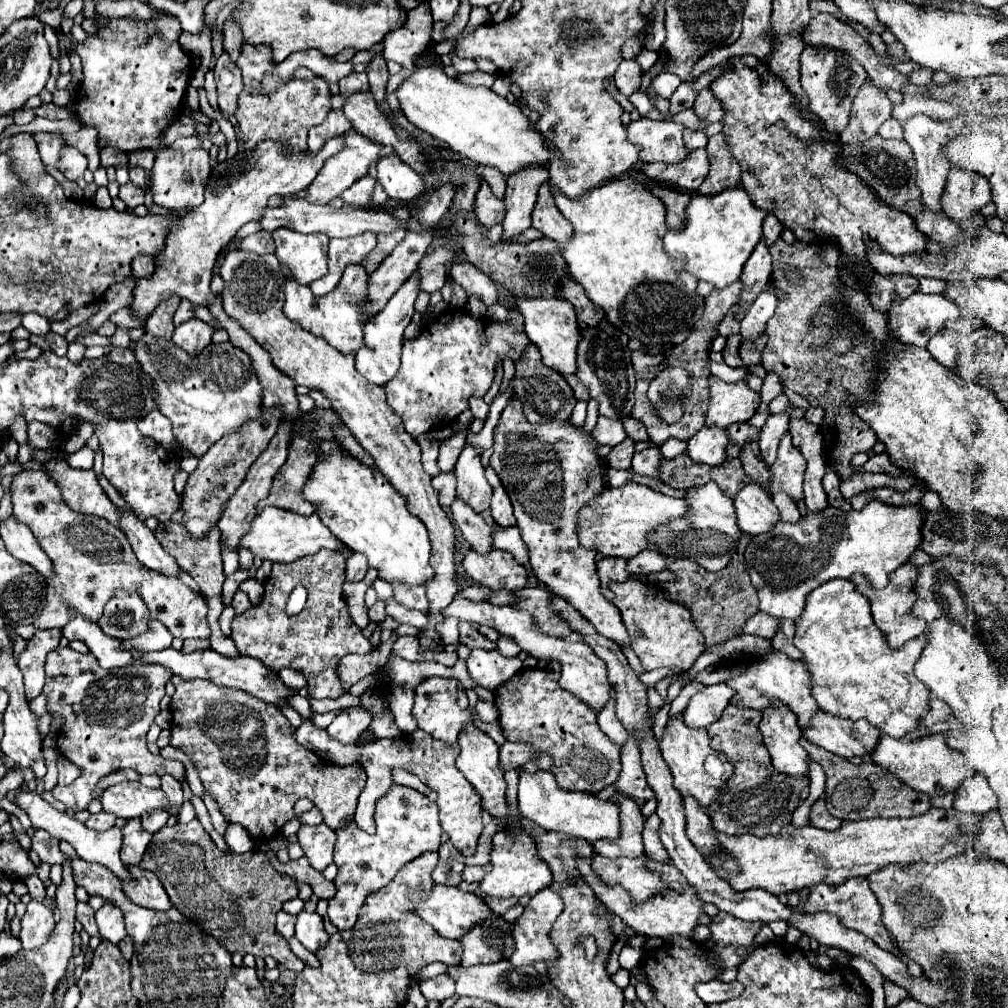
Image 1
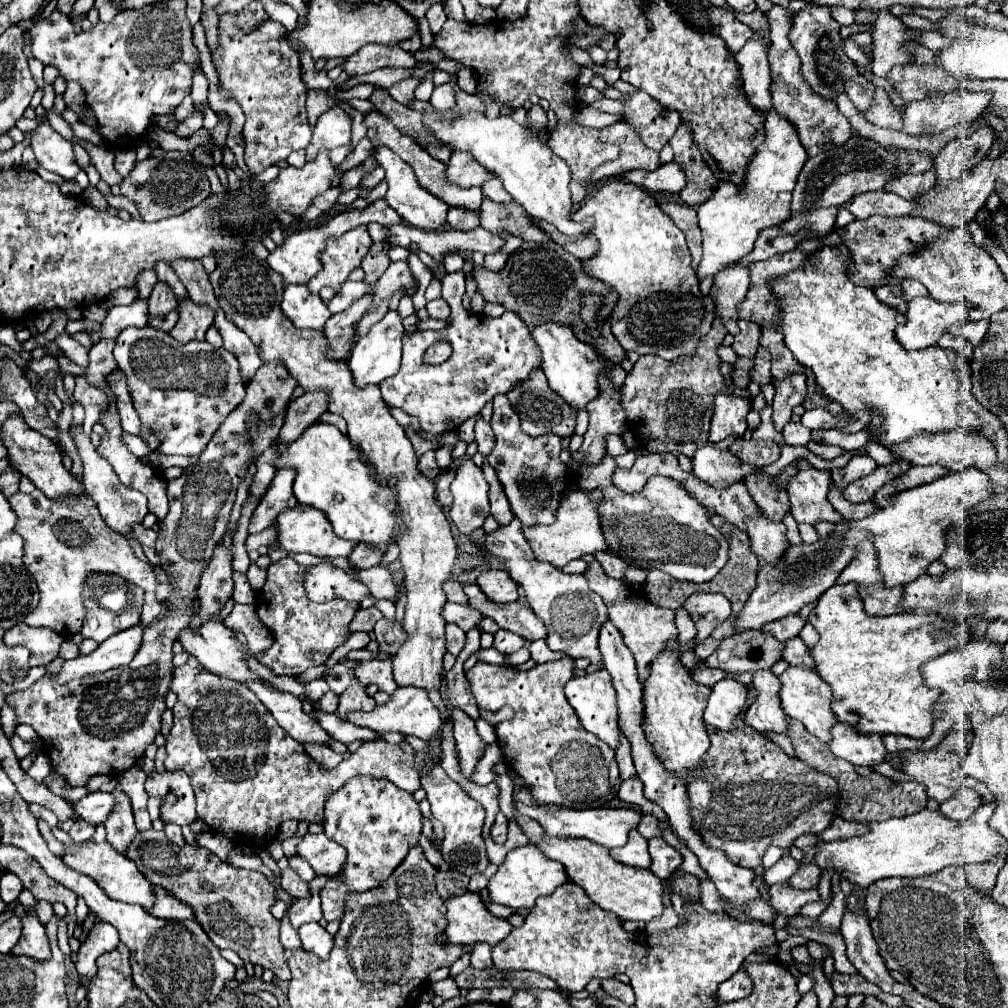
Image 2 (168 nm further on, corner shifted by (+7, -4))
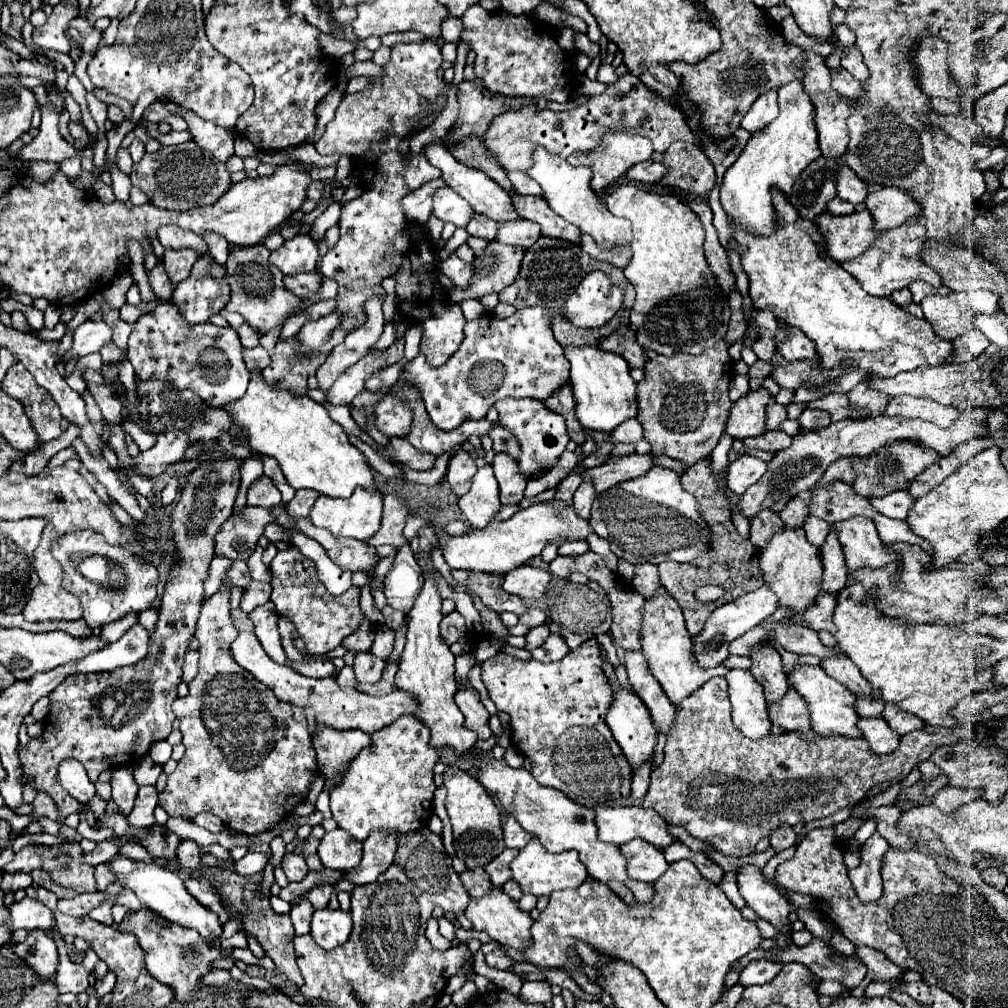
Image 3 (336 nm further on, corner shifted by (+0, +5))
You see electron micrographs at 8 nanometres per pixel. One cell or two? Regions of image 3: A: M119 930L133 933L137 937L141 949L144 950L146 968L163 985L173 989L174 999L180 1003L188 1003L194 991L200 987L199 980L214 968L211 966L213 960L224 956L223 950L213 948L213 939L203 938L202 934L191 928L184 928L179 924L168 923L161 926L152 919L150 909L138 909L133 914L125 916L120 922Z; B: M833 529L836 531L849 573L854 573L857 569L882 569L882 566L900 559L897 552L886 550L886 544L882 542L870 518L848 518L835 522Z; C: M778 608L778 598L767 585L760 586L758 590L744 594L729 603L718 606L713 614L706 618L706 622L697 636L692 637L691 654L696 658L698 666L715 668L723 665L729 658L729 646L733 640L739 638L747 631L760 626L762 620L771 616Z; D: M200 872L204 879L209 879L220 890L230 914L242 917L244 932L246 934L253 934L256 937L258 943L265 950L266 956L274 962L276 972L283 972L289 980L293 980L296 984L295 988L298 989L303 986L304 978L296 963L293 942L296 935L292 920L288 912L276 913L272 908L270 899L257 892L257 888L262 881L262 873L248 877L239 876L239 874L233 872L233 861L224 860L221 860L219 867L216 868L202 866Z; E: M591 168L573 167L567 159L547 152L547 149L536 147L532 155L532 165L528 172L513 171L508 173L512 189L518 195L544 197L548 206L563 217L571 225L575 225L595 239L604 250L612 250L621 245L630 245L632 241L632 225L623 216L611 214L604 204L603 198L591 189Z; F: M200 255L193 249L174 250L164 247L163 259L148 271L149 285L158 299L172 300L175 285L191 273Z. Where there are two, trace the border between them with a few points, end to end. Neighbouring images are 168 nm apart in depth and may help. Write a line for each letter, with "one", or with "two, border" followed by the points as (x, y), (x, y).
A: one
B: one
C: one
D: one
E: two, border (526, 173), (538, 183), (544, 196)
F: two, border (161, 260), (163, 269), (174, 285)

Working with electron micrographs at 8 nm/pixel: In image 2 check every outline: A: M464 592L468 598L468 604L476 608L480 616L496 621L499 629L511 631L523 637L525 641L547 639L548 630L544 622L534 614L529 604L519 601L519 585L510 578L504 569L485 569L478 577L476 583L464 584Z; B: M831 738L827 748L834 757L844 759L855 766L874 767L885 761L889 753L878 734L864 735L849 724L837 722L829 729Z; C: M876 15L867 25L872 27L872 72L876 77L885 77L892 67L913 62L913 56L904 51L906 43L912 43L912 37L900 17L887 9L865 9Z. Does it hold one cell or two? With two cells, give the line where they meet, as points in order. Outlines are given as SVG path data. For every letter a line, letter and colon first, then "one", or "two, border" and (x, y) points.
A: two, border (474, 584), (487, 598), (496, 602), (517, 600)
B: one
C: one

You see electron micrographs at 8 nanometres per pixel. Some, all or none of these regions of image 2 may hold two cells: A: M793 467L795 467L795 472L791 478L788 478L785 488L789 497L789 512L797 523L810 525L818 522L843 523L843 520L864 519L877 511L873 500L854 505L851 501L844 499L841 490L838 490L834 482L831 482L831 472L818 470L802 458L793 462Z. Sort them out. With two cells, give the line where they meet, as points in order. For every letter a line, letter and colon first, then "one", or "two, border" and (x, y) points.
A: two, border (831, 482), (826, 498), (843, 519)

